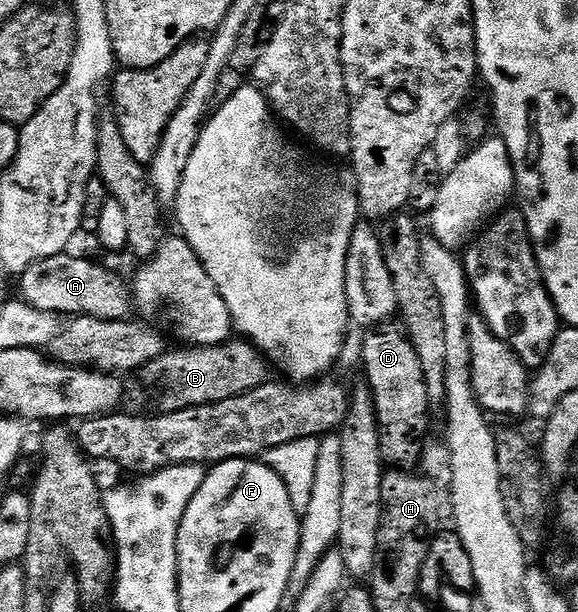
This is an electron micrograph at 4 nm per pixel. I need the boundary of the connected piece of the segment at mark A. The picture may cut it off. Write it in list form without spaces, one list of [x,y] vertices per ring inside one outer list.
[[[72,253],[46,257],[30,265],[18,277],[19,298],[38,311],[50,311],[59,317],[93,315],[99,319],[127,319],[133,313],[134,295],[112,271],[91,263],[88,259],[75,259]]]

